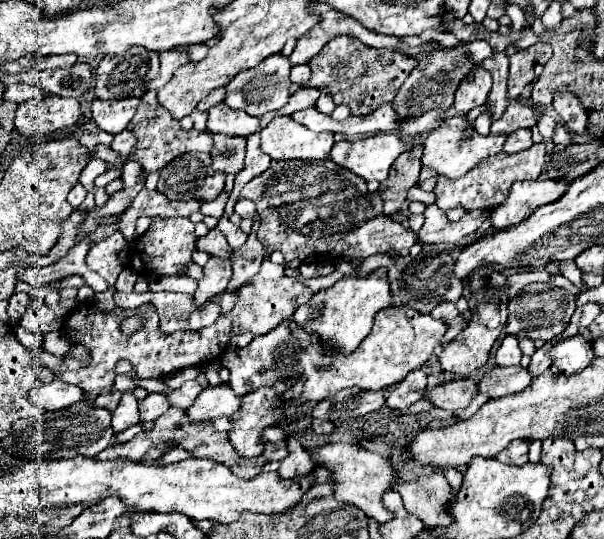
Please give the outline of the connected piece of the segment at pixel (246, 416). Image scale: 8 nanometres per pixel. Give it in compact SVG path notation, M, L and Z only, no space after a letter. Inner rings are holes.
M279 380L271 388L259 388L241 398L241 408L229 418L233 428L227 432L231 446L241 458L255 458L263 452L261 430L281 420L279 396L289 388L289 380Z

